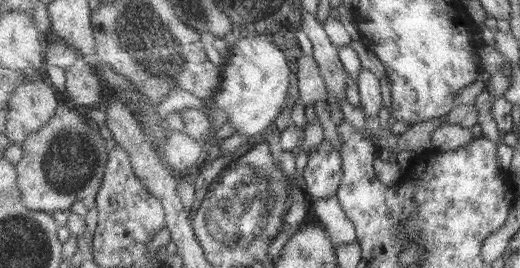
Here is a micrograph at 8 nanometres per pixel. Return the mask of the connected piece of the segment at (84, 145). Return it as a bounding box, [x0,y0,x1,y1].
[17,102,109,211]

